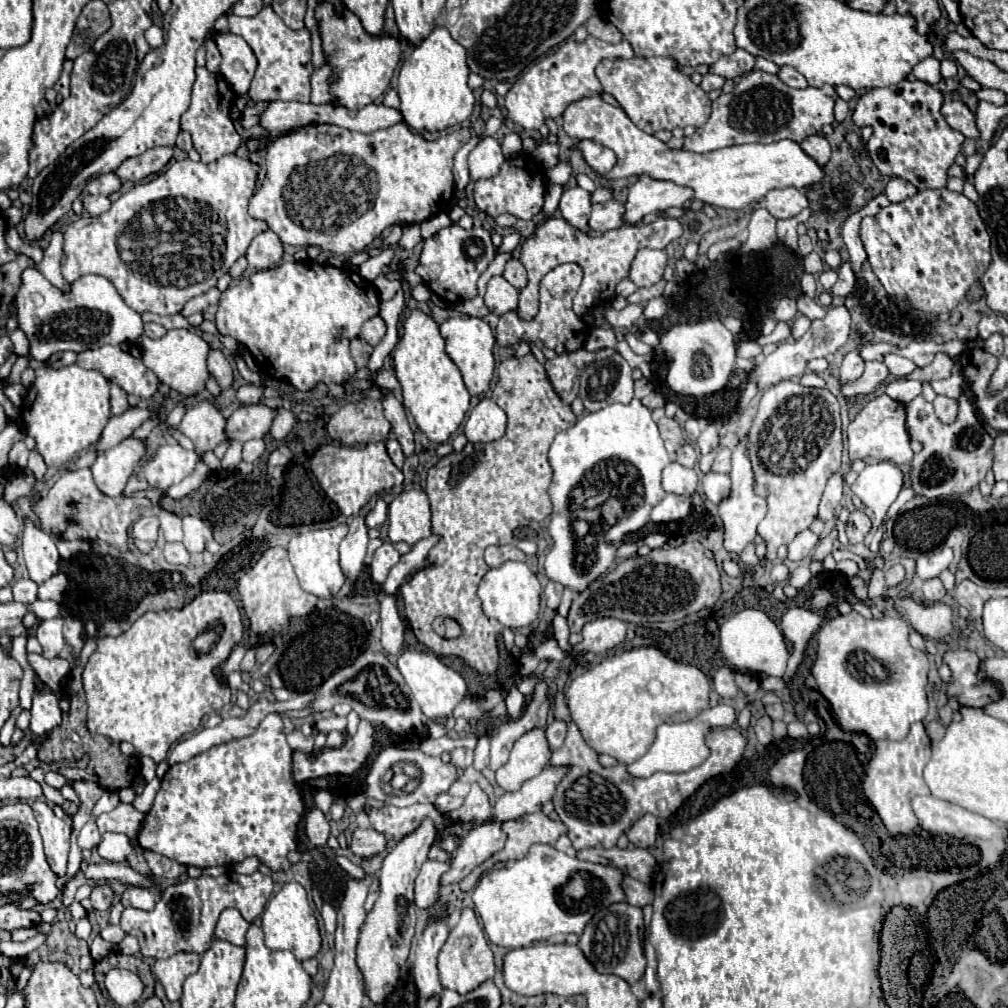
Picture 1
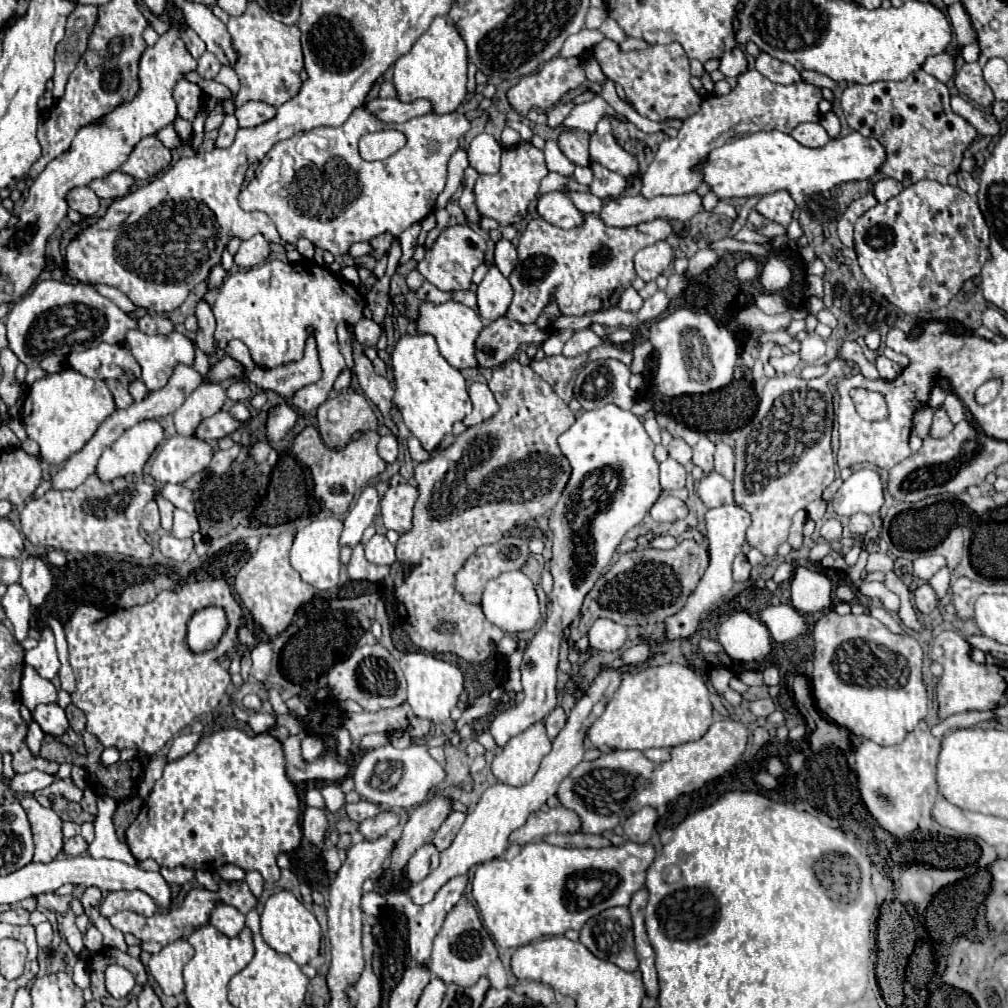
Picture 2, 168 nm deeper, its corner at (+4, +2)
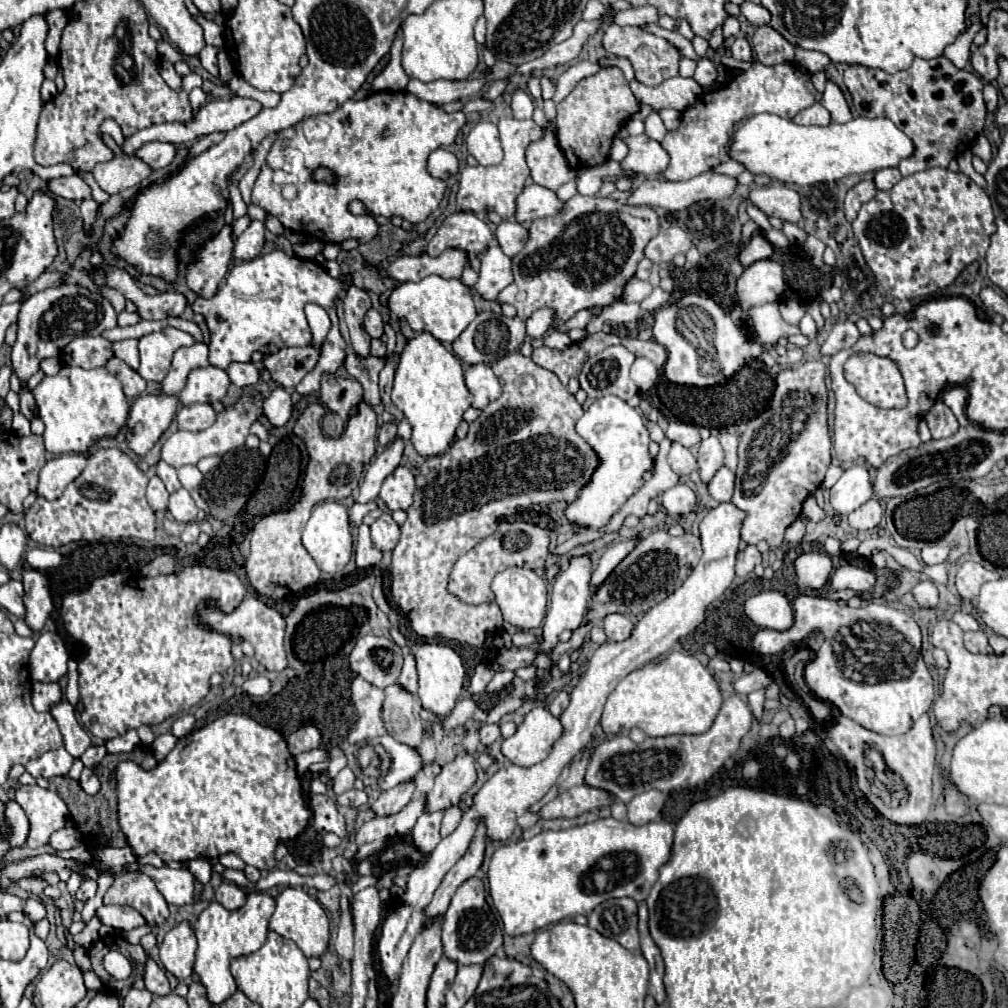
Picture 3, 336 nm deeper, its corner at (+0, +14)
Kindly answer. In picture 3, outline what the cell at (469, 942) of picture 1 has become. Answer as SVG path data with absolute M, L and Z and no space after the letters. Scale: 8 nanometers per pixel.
M469 878L459 886L459 890L455 892L449 904L449 910L443 916L441 928L443 928L443 936L441 936L443 956L463 966L485 964L503 946L501 920L485 902L485 888L479 878Z

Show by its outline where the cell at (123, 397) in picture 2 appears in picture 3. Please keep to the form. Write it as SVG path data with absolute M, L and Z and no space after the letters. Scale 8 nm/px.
M109 360L107 366L105 366L113 376L117 376L123 384L123 392L125 396L131 400L131 398L137 398L139 394L145 392L145 380L135 372L131 370L123 360Z

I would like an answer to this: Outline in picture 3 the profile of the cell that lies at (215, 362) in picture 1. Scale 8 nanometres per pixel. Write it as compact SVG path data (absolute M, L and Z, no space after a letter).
M225 226L199 250L197 264L191 264L187 268L187 286L201 298L213 298L219 288L219 282L229 270L231 252L231 228Z

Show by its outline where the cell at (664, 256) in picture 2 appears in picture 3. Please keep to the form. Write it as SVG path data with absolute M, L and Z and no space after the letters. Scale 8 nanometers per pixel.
M673 226L667 230L661 230L647 246L645 246L645 258L649 258L653 264L671 262L675 254L687 252L691 246L691 240L687 238L685 230Z

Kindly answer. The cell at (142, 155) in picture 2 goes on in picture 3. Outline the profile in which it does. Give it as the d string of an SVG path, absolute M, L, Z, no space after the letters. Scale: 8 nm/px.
M149 142L149 144L143 144L133 156L141 158L153 170L165 170L171 166L175 158L175 146L169 142Z

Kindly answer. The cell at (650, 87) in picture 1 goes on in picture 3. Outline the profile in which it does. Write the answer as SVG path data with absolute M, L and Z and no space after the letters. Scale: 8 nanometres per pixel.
M609 24L609 28L603 34L603 48L619 58L627 58L635 70L635 78L645 86L659 86L665 80L679 76L679 60L681 52L665 38L659 38L655 34L647 34L637 26L617 26Z

